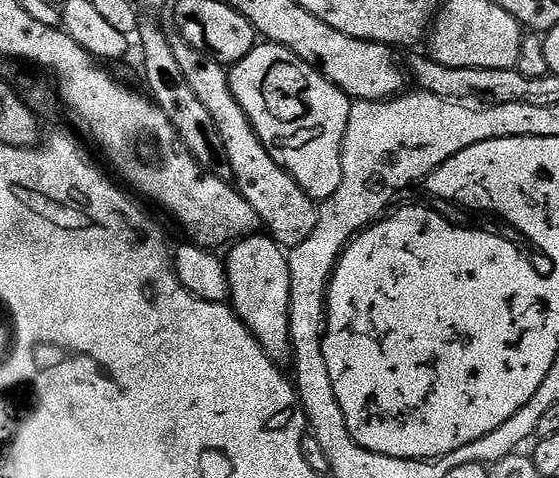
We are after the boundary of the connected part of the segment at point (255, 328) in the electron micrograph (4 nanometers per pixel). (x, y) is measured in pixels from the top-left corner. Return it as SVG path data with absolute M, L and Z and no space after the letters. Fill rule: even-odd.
M269 235L245 237L229 253L230 258L227 256L224 261L230 285L229 304L267 355L275 363L282 363L285 357L287 360L291 356L290 263L287 254Z

